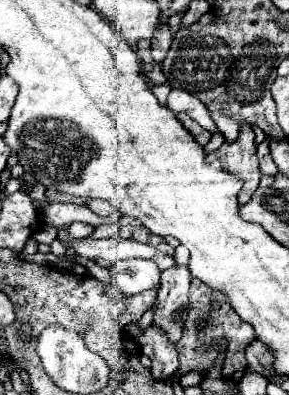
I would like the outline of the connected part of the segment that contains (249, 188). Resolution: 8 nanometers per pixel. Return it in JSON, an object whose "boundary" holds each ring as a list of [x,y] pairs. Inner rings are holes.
{"boundary":[[[242,122],[240,128],[242,130],[234,142],[224,142],[218,150],[210,152],[206,158],[220,160],[228,172],[244,180],[244,186],[238,194],[238,202],[246,204],[260,184],[260,168],[258,168],[258,158],[256,158],[254,132],[250,130],[246,122]]]}

